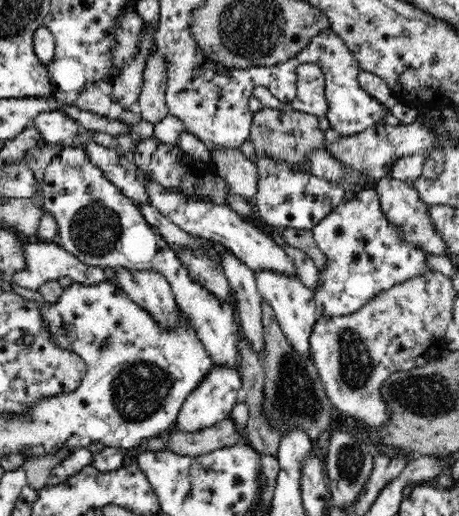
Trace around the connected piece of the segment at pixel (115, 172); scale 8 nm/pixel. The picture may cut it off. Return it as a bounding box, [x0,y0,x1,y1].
[84,142,150,206]

